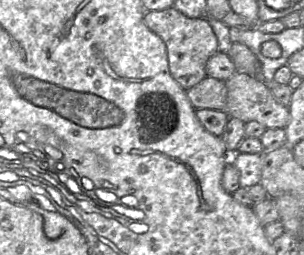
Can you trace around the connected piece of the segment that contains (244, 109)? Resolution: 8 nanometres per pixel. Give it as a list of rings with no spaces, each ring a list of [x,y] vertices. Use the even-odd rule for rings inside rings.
[[[235,72],[225,81],[227,101],[224,111],[244,123],[257,121],[267,129],[286,128],[288,107],[273,96],[270,84],[259,77]]]

